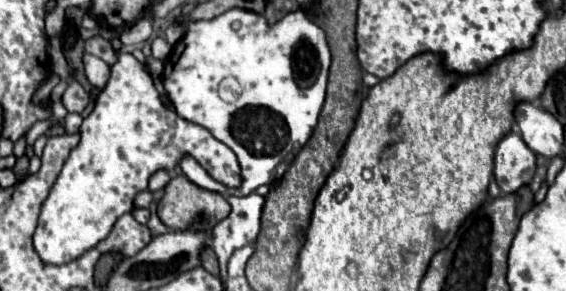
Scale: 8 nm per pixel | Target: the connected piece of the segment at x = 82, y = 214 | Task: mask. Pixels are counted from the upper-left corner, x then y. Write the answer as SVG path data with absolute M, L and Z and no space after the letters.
M119 54L117 62L111 66L111 76L105 88L99 92L95 108L87 118L83 118L79 136L81 136L79 144L71 150L69 158L65 160L57 176L57 182L53 184L47 200L43 202L39 226L33 236L35 250L47 264L67 264L85 254L87 250L91 250L103 238L107 238L117 218L129 212L133 208L133 198L147 188L149 178L161 168L171 172L187 154L193 156L217 182L229 188L237 188L241 184L239 162L233 150L227 148L223 142L215 140L209 130L193 122L187 122L179 118L177 112L169 110L163 104L159 92L155 90L149 72L133 54Z

